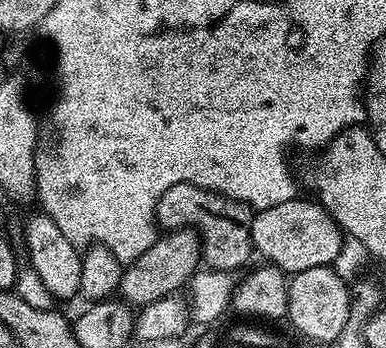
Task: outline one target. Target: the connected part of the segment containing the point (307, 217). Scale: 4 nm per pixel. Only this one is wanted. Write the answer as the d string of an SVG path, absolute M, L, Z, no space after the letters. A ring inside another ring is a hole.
M296 199L258 210L251 219L251 244L254 252L263 256L260 258L264 262L294 275L309 271L309 267L334 266L345 244L345 235L319 201Z

